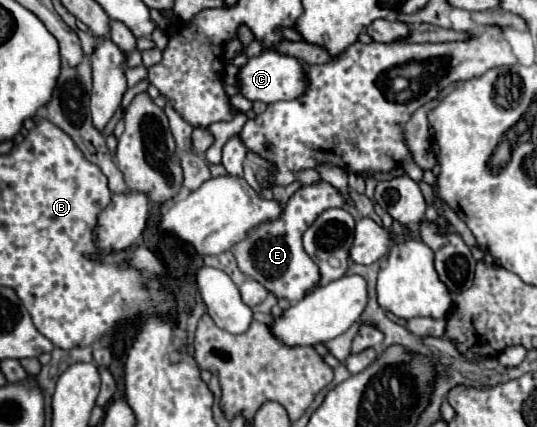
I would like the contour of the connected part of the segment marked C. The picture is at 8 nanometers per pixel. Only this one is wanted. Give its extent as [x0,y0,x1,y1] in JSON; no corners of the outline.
[238,51,306,103]

